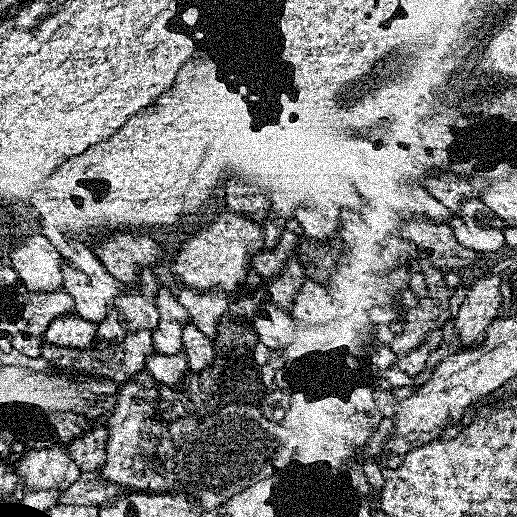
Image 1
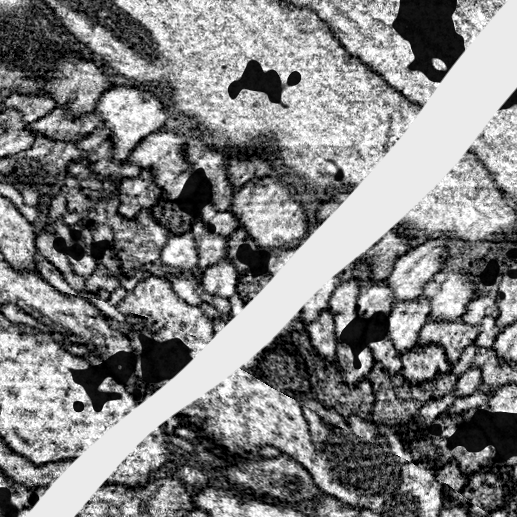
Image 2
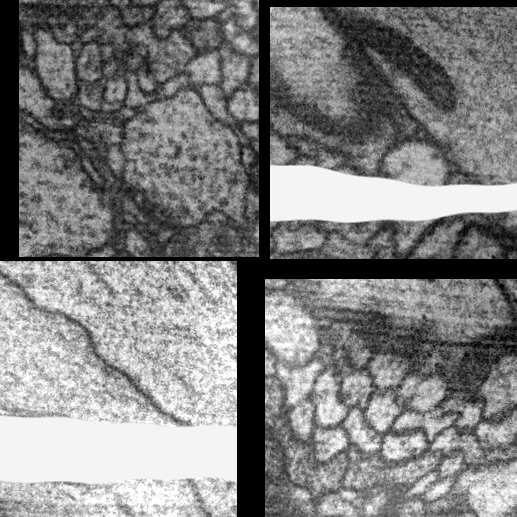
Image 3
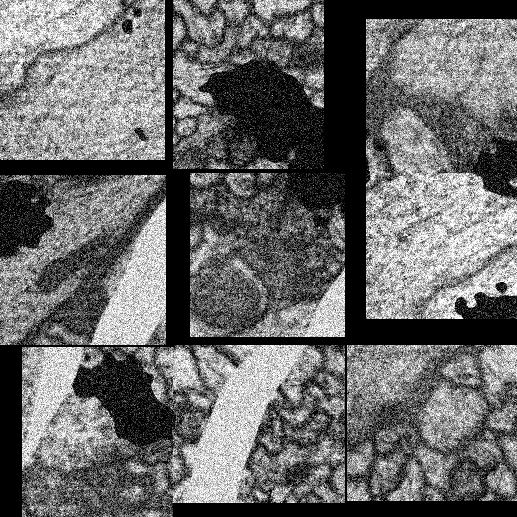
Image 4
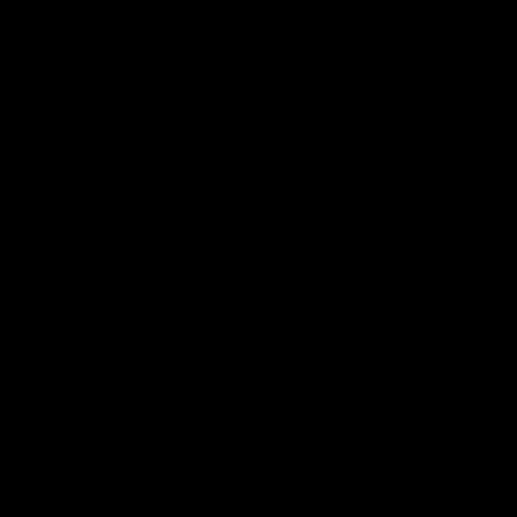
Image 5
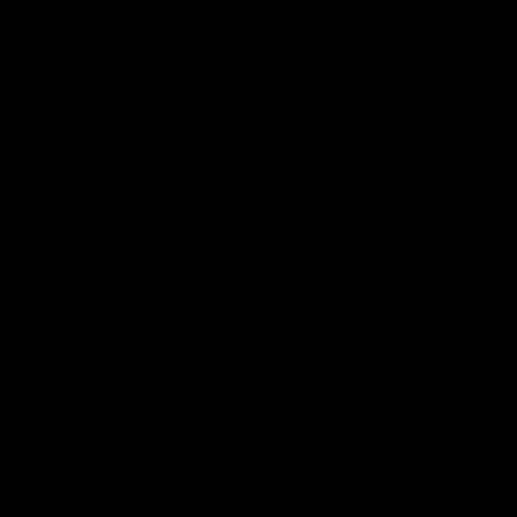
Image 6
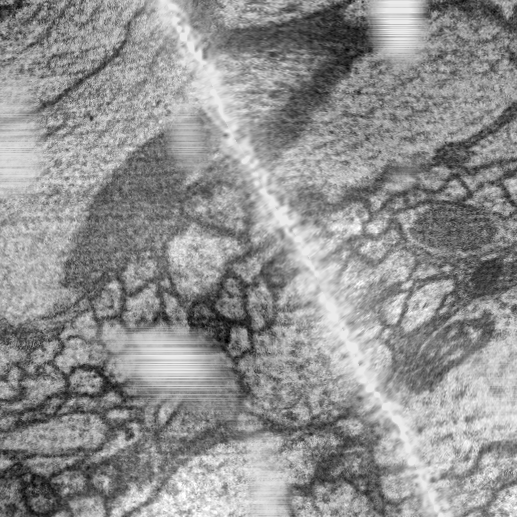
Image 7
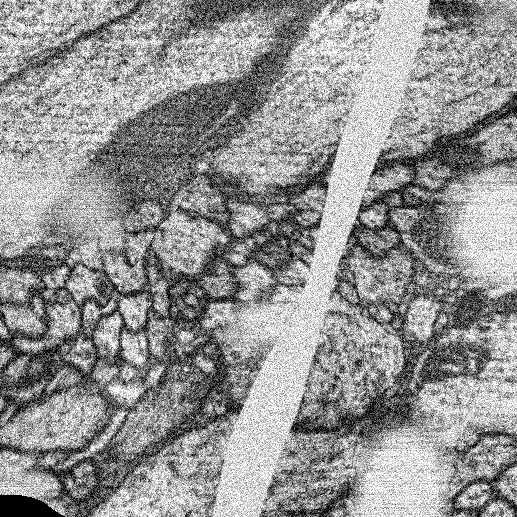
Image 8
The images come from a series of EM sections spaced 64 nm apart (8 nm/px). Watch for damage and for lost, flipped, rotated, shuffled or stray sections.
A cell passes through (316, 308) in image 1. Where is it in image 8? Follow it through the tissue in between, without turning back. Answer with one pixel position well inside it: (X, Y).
(299, 272)

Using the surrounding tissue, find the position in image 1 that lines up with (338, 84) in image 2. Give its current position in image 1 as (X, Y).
(156, 138)

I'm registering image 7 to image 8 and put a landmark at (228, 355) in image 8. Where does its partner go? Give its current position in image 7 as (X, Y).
(254, 380)

